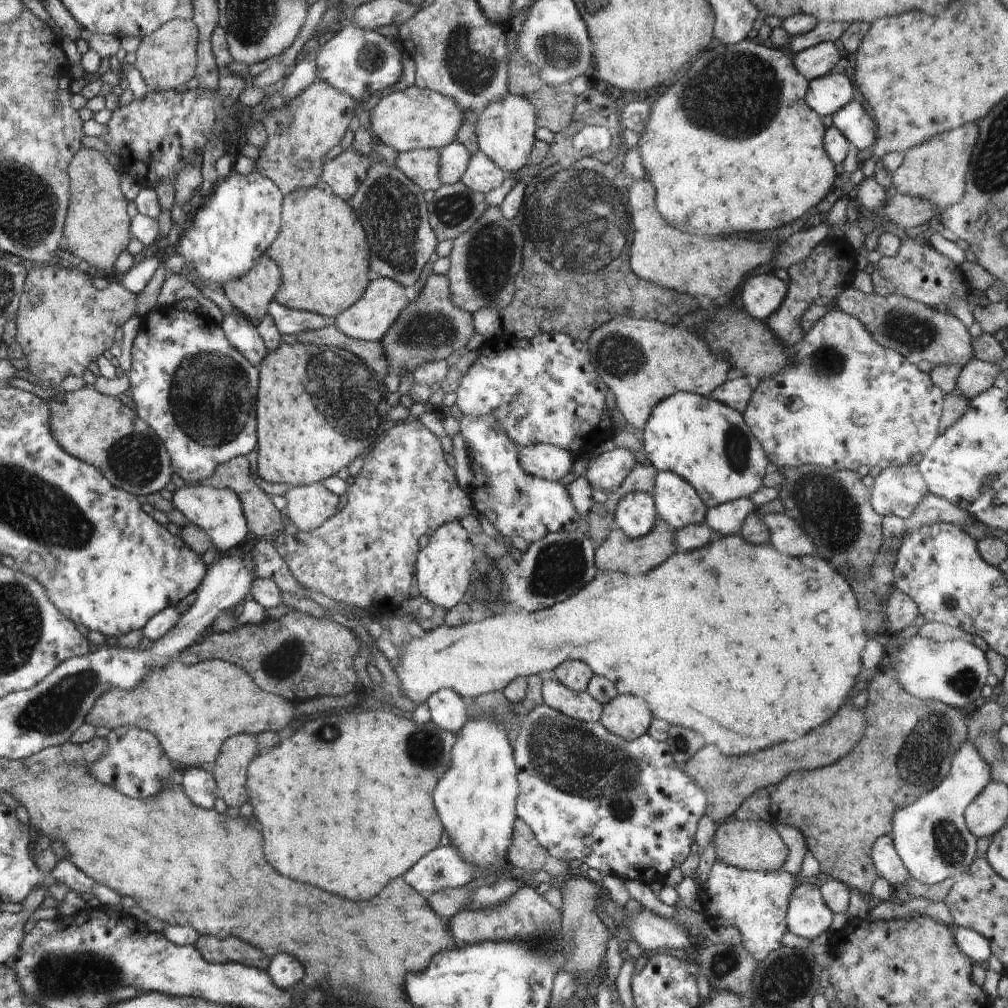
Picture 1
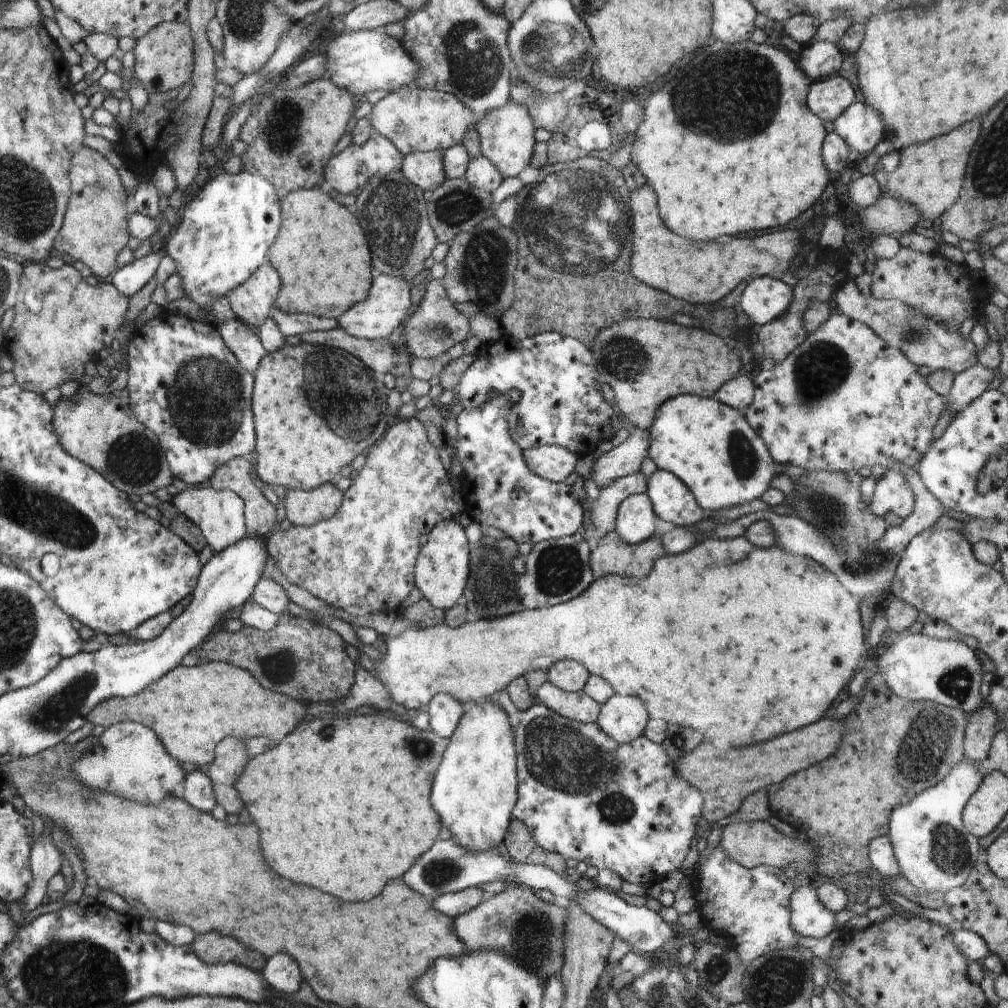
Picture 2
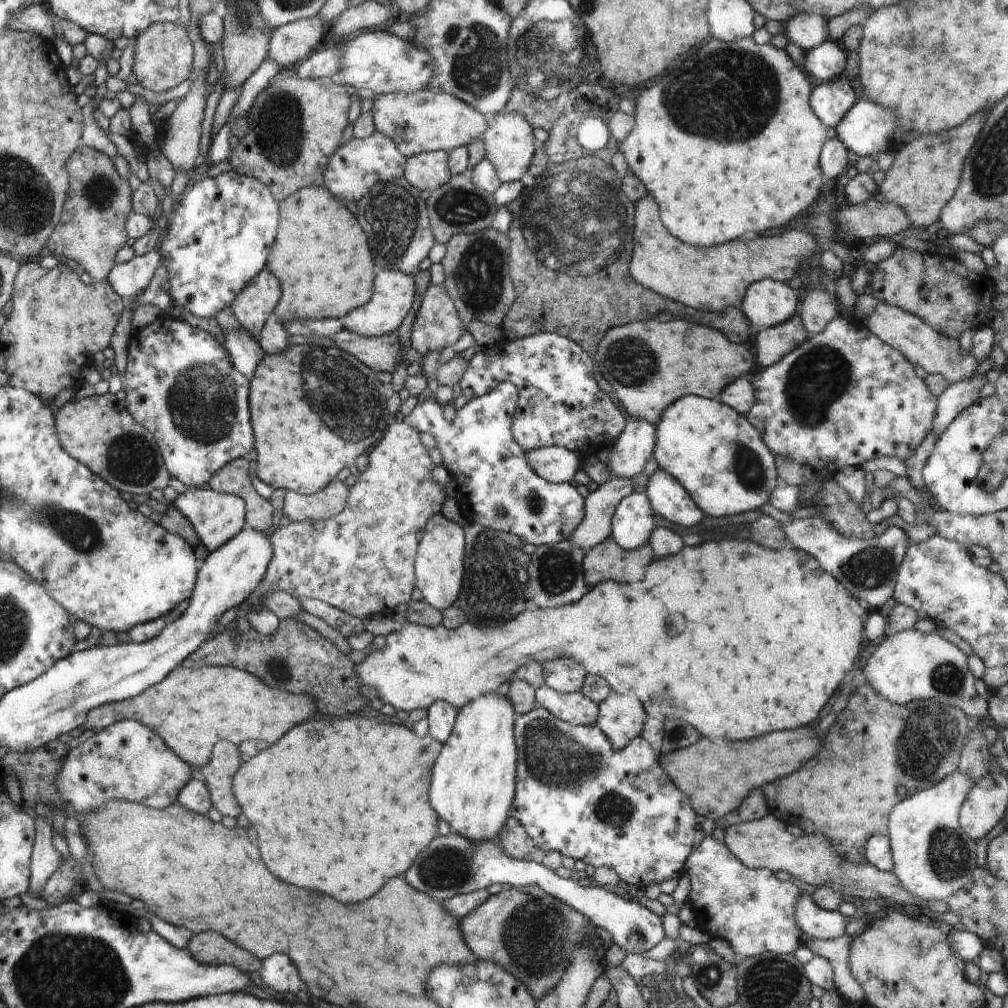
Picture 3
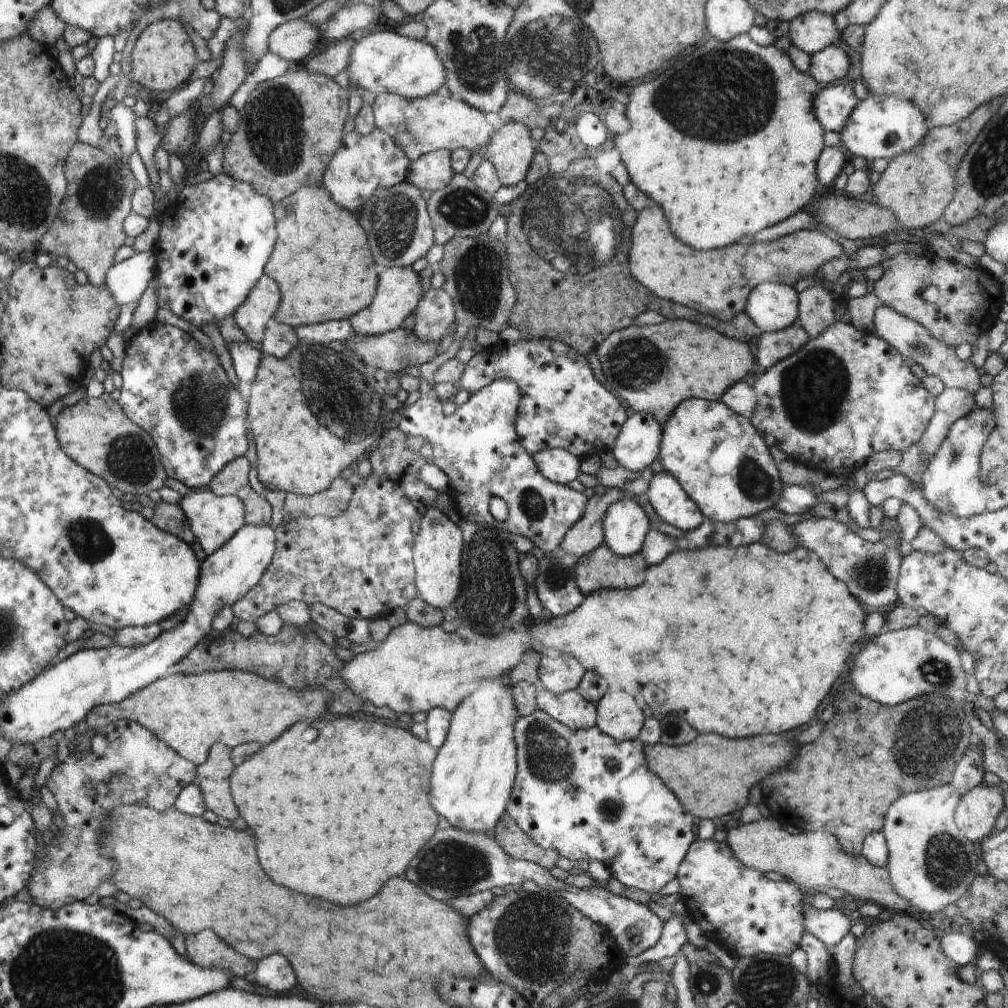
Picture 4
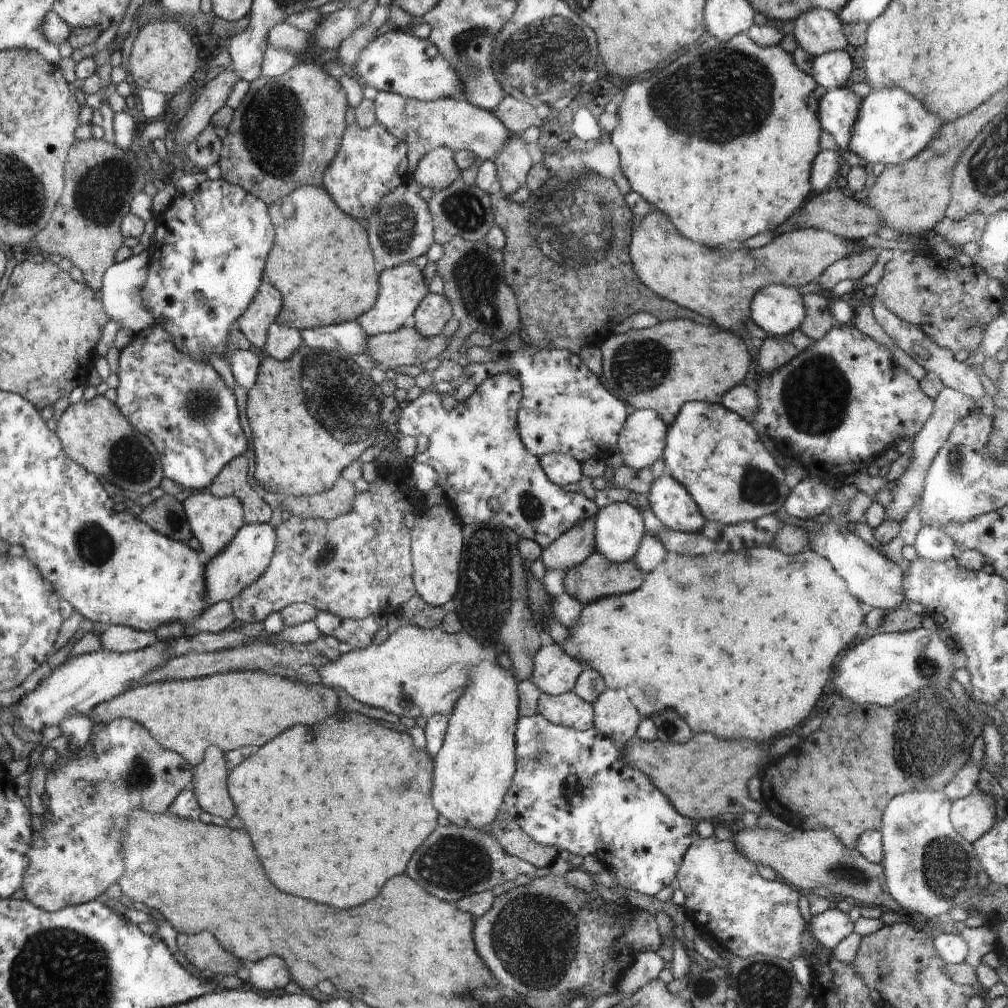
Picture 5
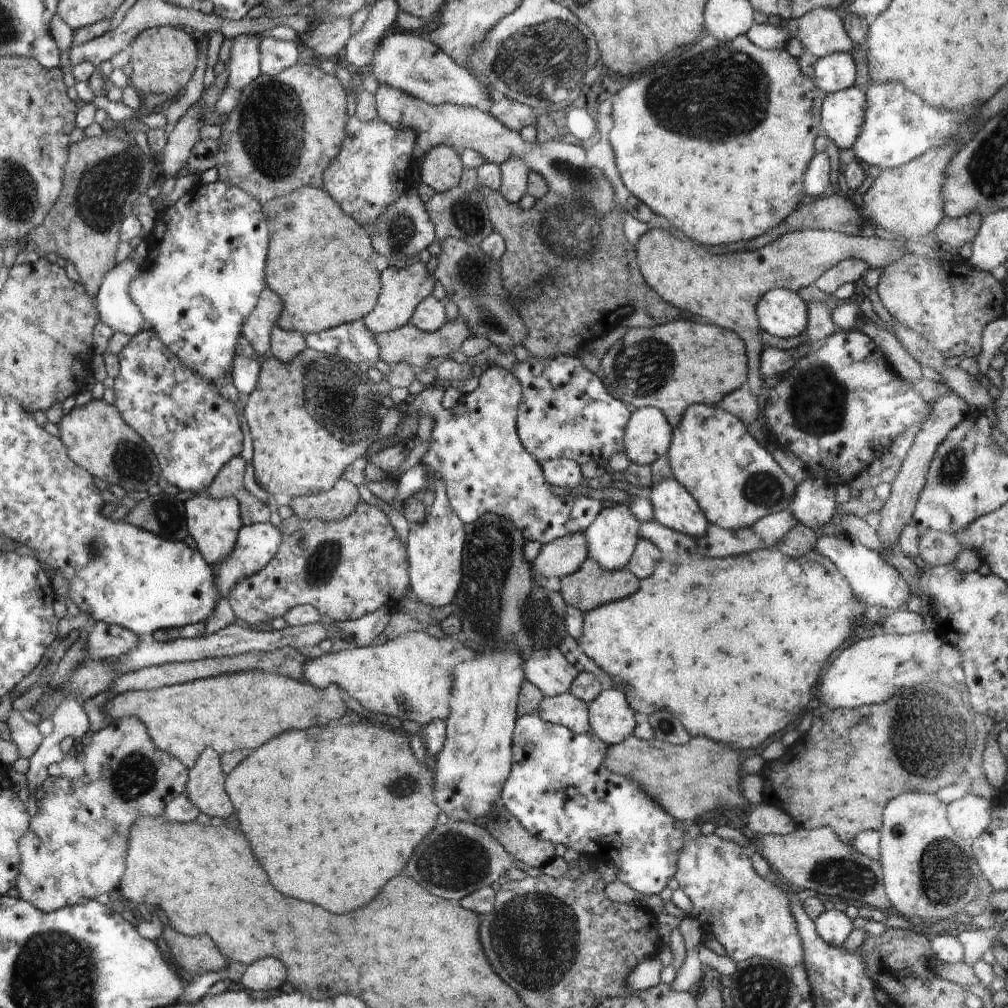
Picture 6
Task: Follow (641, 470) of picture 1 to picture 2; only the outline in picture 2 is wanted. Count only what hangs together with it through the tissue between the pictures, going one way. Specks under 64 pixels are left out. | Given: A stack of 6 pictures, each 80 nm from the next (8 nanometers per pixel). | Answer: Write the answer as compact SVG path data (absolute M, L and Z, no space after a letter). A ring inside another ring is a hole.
M640 470L624 478L615 480L611 485L602 487L599 496L589 500L588 511L592 522L582 536L600 540L615 528L615 515L620 503L631 494L647 491L647 476Z

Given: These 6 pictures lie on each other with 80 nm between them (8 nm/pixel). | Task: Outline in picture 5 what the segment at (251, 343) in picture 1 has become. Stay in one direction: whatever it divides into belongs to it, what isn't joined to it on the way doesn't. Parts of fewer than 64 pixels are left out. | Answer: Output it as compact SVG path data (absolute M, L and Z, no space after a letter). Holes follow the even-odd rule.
M254 348L229 353L228 362L235 378L235 384L249 391L258 378L262 354Z

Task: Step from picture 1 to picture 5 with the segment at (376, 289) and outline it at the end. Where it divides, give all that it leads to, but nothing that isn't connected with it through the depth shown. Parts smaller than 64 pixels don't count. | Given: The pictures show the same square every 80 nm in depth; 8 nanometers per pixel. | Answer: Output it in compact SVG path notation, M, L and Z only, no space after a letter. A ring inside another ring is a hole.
M404 263L389 269L382 269L380 286L379 298L375 302L374 308L356 320L366 331L368 337L398 330L406 322L406 318L410 318L416 312L424 297L429 293L428 284L424 282L422 272L416 268L414 263Z

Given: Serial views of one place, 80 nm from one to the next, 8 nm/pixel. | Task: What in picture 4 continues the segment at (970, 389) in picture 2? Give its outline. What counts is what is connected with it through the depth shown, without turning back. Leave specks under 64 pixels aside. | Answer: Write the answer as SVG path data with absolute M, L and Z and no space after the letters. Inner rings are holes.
M945 387L935 397L934 414L923 437L919 440L926 456L930 458L938 450L952 423L968 414L976 406L974 395L972 391L967 391L965 388Z

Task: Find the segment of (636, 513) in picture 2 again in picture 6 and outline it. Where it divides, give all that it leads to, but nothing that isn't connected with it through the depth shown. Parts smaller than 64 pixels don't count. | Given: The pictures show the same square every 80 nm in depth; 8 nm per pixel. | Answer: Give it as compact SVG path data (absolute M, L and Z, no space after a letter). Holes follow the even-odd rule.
M614 503L606 508L602 507L596 515L596 520L584 532L589 556L592 557L600 566L608 570L623 569L636 548L640 538L641 523L627 505Z

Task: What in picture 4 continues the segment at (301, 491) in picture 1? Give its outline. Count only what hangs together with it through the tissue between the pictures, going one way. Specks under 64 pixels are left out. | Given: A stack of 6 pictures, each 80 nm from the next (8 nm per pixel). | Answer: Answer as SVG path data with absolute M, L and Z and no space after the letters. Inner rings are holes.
M336 478L330 488L315 495L299 495L286 493L284 512L292 518L297 517L336 517L346 512L354 494L354 486L346 478Z

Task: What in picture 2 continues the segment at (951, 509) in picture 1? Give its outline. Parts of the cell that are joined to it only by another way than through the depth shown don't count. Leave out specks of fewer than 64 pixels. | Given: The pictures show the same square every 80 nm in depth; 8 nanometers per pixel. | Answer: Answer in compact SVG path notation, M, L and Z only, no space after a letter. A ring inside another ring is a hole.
M894 464L892 469L900 471L907 480L907 483L912 487L915 494L915 503L913 511L903 520L902 526L888 527L883 537L867 545L849 547L847 551L842 551L833 547L829 541L823 539L821 534L815 530L815 527L801 519L798 516L778 515L766 509L765 511L756 511L746 515L746 518L738 520L734 524L734 534L742 534L746 530L746 526L754 520L767 520L775 531L775 542L792 552L792 554L804 554L814 558L816 562L820 562L824 568L828 568L836 578L846 587L848 592L861 600L868 598L876 604L882 604L890 597L890 586L894 573L901 556L903 555L906 545L915 534L921 533L924 529L933 527L938 522L941 516L946 514L946 507L924 486L920 475L913 467L908 467L906 464ZM742 528L742 530L740 530Z

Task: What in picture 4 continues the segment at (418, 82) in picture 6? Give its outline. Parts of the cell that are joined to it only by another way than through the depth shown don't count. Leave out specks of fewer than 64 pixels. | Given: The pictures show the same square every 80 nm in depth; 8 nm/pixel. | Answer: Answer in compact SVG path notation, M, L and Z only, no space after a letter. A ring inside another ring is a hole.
M393 27L384 31L367 31L351 48L347 72L351 86L365 89L376 96L396 93L404 98L422 98L443 88L444 65L434 47L425 41L398 35Z

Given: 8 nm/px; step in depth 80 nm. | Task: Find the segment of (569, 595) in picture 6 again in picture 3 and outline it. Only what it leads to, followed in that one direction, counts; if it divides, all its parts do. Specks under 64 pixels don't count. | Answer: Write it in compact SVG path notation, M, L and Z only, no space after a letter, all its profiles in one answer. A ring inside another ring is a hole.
M608 537L586 552L584 576L590 588L607 580L630 584L634 580L642 580L647 566L655 559L653 548L648 544L626 550Z

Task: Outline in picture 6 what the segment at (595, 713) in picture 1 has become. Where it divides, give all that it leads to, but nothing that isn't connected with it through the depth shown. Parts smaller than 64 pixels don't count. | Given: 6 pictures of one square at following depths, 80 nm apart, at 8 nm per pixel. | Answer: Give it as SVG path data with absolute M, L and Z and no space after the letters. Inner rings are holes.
M570 691L558 697L543 697L538 714L546 721L568 727L576 734L591 732L589 703Z

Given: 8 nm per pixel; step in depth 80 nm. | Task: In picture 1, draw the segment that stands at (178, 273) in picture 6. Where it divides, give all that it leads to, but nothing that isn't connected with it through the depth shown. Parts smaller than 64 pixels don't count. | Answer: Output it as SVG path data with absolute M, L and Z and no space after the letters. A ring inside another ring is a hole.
M231 172L226 178L221 179L217 184L215 191L205 200L205 205L199 207L197 211L190 215L186 224L183 226L182 234L178 244L178 255L185 258L188 273L199 282L214 281L217 285L227 284L228 281L242 277L243 274L254 266L256 259L267 252L270 245L275 242L282 230L282 206L285 199L284 194L272 182L271 178L258 172L243 175Z

